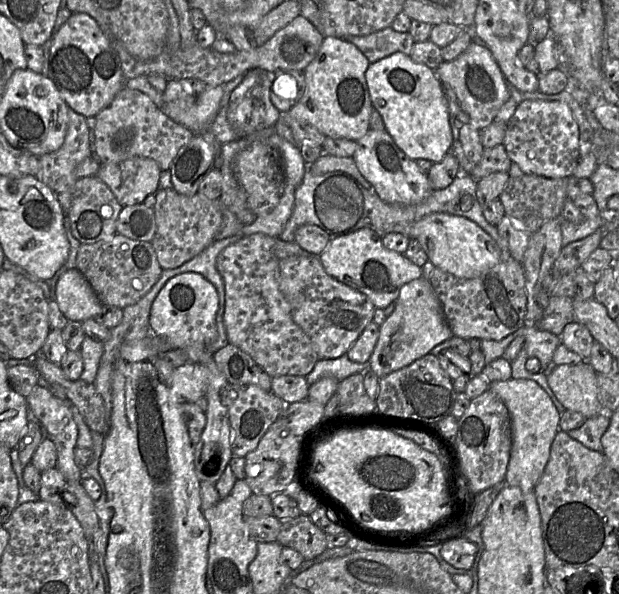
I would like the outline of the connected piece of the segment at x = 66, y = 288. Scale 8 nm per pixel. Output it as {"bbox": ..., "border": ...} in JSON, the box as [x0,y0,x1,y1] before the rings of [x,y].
{"bbox":[55,268,104,323],"border":[[[77,268],[61,275],[56,284],[55,301],[69,321],[81,323],[96,318],[104,306]]]}

